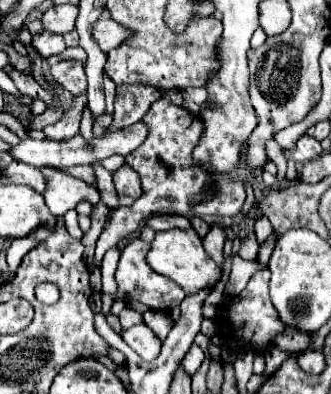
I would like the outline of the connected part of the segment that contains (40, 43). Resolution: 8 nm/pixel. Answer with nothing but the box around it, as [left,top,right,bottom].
[33,31,65,57]

